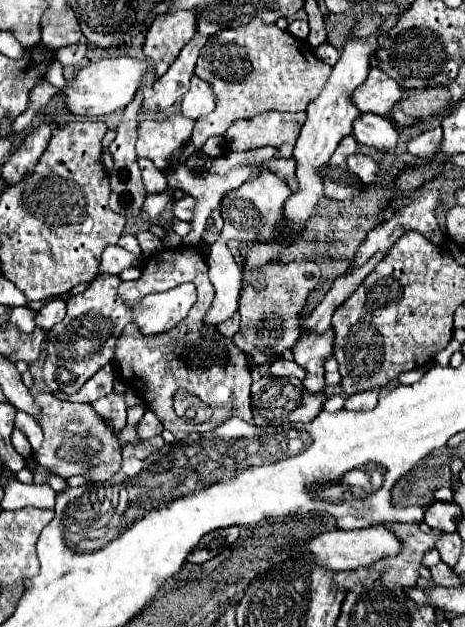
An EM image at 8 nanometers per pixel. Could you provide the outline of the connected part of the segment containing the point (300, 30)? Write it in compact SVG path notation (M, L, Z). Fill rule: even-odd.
M293 20L287 30L289 30L295 38L299 38L299 40L307 40L307 34L309 34L307 20Z

